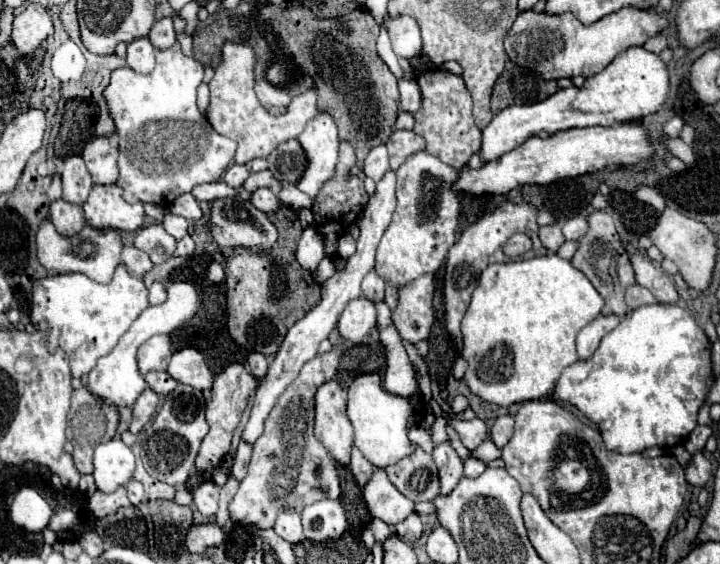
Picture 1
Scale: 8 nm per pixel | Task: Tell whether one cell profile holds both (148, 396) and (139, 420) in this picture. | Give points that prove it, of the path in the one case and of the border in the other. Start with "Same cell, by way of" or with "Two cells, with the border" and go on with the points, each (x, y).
Same cell, by way of (143, 408)

